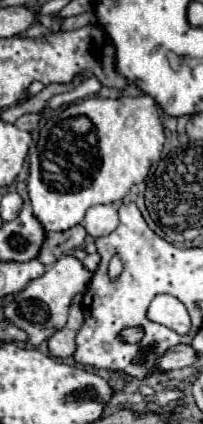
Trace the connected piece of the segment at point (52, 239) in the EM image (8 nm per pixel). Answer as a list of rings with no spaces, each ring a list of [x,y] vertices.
[[[76,225],[76,227],[68,229],[68,231],[60,231],[60,233],[48,233],[48,235],[46,235],[46,241],[44,241],[42,249],[40,249],[38,259],[40,259],[46,267],[50,267],[50,265],[54,265],[62,255],[68,255],[68,253],[72,253],[74,249],[82,247],[84,241],[86,241],[86,237],[88,237],[88,233],[86,233],[86,229],[84,229],[82,225]]]

